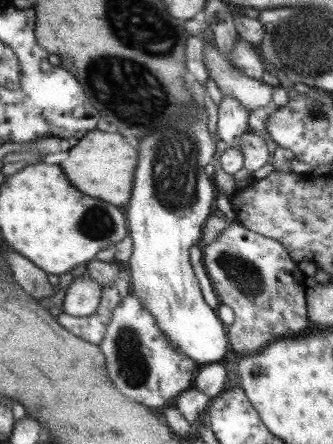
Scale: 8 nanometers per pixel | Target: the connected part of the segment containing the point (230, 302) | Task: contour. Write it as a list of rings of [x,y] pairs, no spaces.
[[[232,223],[211,243],[202,245],[202,263],[212,282],[219,302],[233,312],[233,323],[226,327],[227,342],[236,354],[252,354],[268,346],[270,342],[290,338],[310,326],[305,307],[306,276],[297,267],[297,262],[289,258],[287,250],[279,242],[260,236]]]

